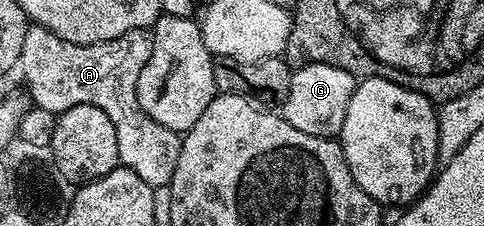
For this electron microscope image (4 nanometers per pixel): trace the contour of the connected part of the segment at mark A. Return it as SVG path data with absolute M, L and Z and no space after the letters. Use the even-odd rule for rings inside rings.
M29 24L26 39L22 39L18 73L24 76L28 84L26 91L37 109L59 115L70 107L89 105L106 111L110 123L114 123L114 135L118 135L120 165L146 179L148 185L169 186L174 167L178 167L181 134L162 127L162 123L154 123L154 119L142 111L136 94L138 75L142 75L151 50L151 36L143 29L135 29L106 43L79 45L58 39L58 35L46 31L46 27Z

